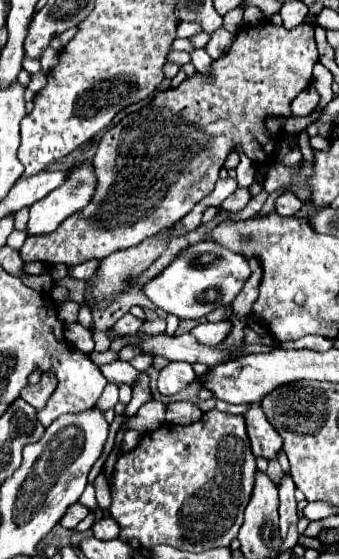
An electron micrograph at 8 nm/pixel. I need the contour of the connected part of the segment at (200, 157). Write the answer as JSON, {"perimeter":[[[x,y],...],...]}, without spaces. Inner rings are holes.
{"perimeter":[[[263,20],[255,26],[245,26],[237,36],[229,52],[213,60],[211,74],[195,72],[185,78],[177,88],[161,90],[155,98],[137,112],[127,114],[119,124],[109,128],[97,148],[93,158],[95,168],[95,194],[91,202],[71,214],[55,230],[55,234],[45,234],[43,238],[27,238],[21,252],[25,262],[45,262],[77,266],[91,258],[107,258],[117,250],[137,246],[145,238],[157,236],[163,230],[173,228],[183,216],[187,216],[193,206],[205,198],[215,182],[219,180],[219,170],[227,154],[241,144],[245,154],[257,164],[273,162],[273,140],[263,130],[263,120],[267,116],[291,116],[291,100],[311,84],[311,70],[319,62],[315,34],[311,24],[299,24],[287,30],[283,24],[275,26],[269,20]]]}

